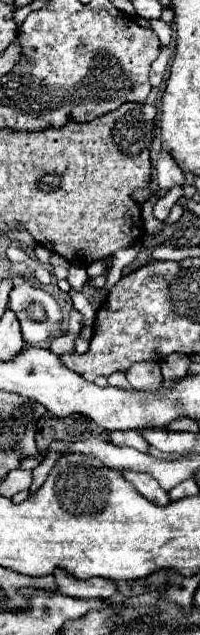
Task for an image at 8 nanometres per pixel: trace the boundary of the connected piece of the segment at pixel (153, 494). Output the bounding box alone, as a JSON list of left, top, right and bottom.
[124,470,170,504]

